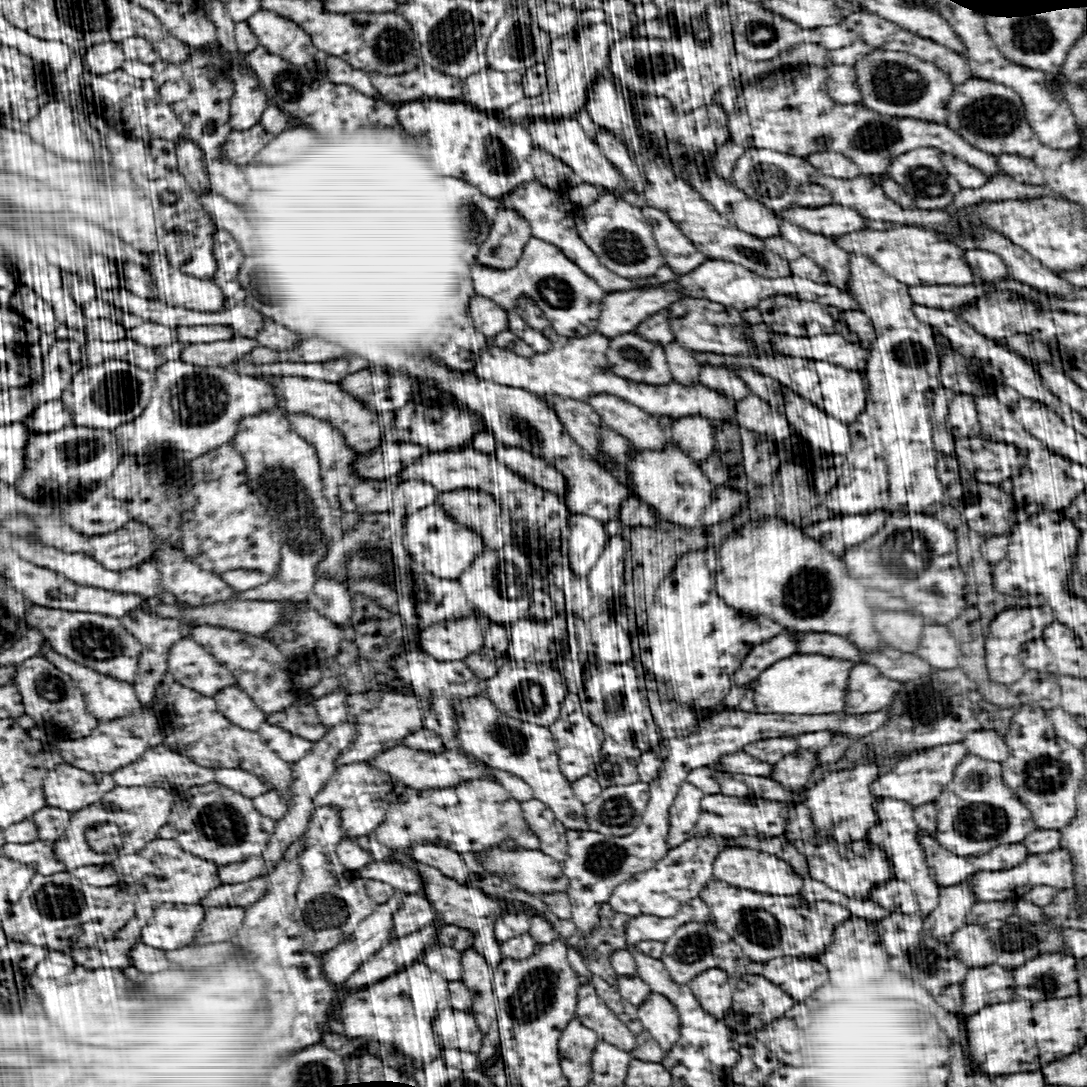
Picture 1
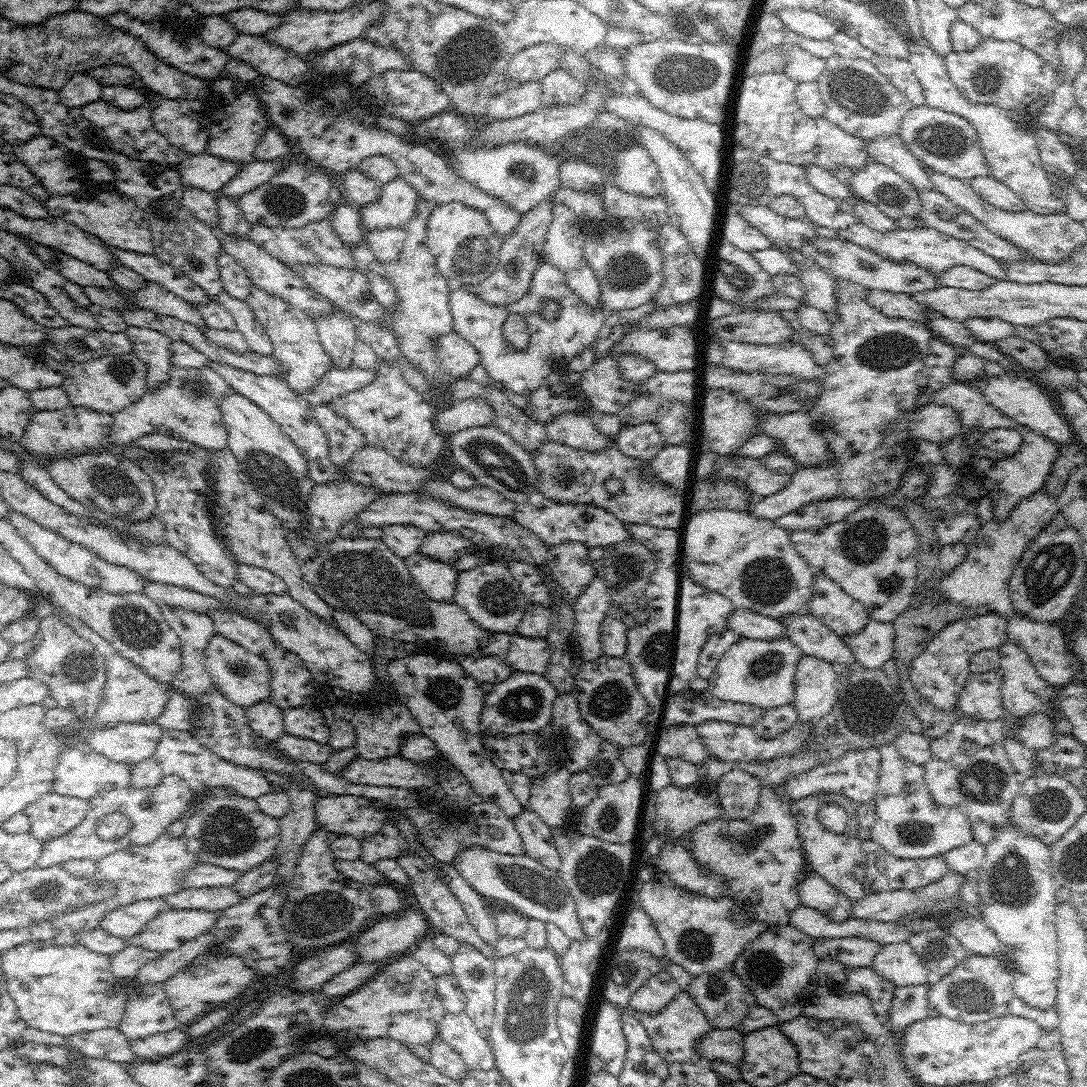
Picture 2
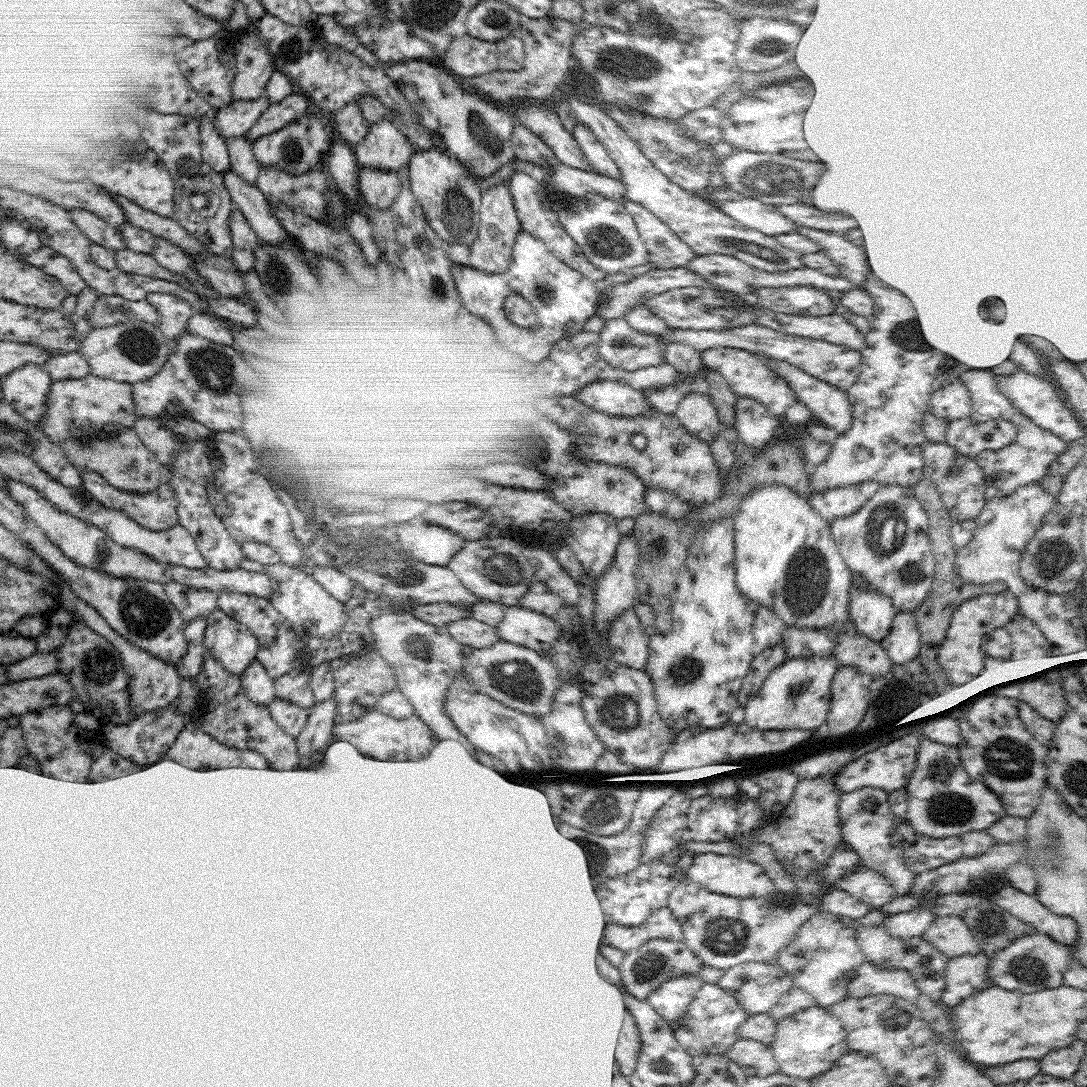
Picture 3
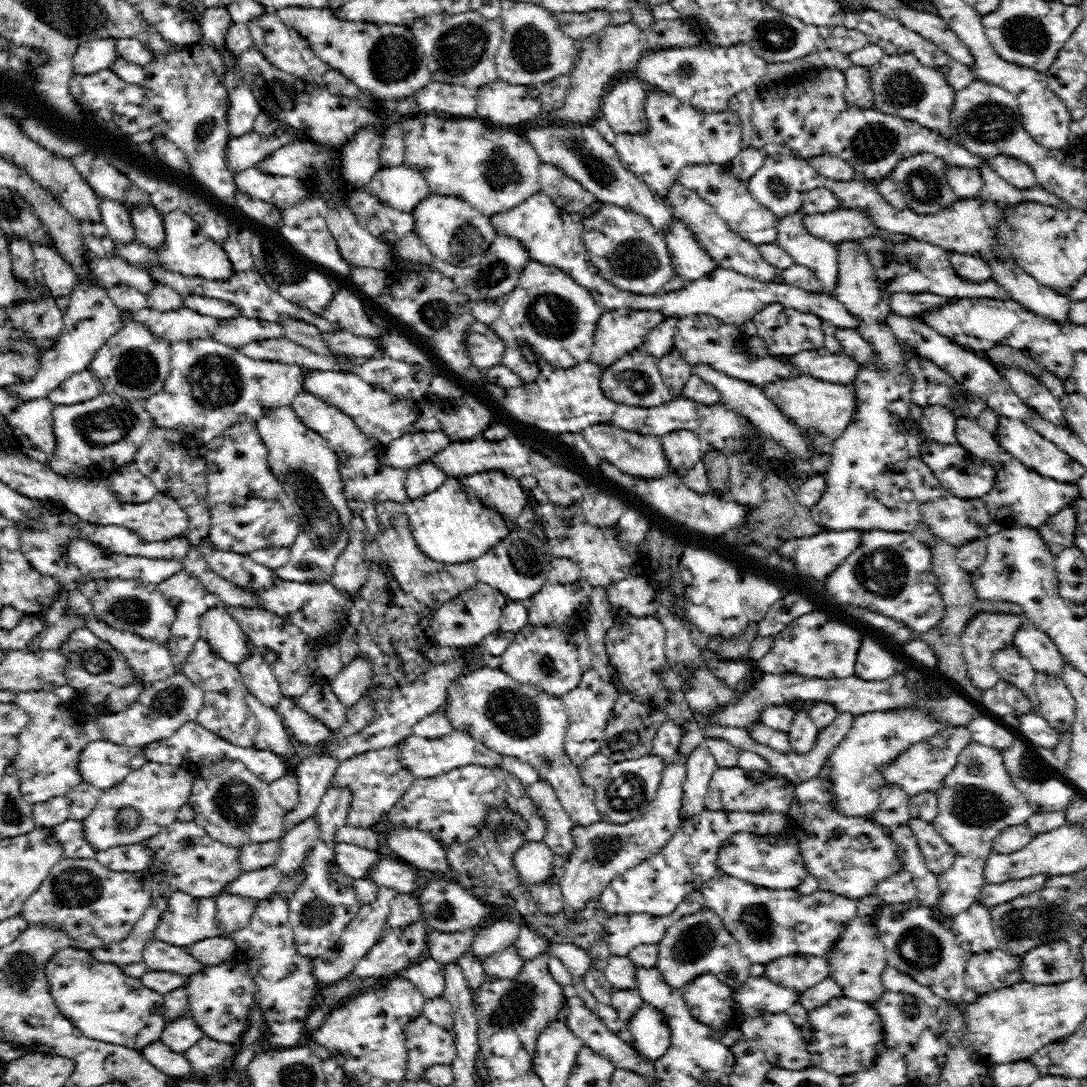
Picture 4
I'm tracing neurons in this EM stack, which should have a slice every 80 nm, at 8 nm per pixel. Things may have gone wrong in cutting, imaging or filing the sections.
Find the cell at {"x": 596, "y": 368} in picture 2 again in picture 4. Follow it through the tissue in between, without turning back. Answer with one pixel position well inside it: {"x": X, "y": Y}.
{"x": 634, "y": 380}

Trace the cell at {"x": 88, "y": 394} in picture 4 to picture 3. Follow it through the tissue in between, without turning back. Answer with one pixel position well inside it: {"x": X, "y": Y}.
{"x": 68, "y": 366}

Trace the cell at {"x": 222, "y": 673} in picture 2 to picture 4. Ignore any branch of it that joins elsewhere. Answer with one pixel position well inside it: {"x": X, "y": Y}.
{"x": 218, "y": 627}

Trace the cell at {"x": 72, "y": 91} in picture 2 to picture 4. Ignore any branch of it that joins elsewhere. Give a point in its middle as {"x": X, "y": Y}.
{"x": 97, "y": 55}

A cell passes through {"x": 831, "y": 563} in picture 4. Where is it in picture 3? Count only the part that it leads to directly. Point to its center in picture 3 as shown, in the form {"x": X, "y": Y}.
{"x": 843, "y": 501}

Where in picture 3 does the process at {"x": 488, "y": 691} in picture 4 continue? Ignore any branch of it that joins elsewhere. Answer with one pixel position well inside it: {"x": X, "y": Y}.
{"x": 518, "y": 741}

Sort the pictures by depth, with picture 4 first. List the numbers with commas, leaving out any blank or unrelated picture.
4, 1, 3, 2

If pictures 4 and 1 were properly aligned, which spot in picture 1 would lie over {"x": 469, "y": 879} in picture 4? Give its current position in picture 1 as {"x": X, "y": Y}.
{"x": 482, "y": 879}

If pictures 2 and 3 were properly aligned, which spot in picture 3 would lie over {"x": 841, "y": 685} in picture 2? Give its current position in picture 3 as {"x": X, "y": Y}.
{"x": 868, "y": 690}

